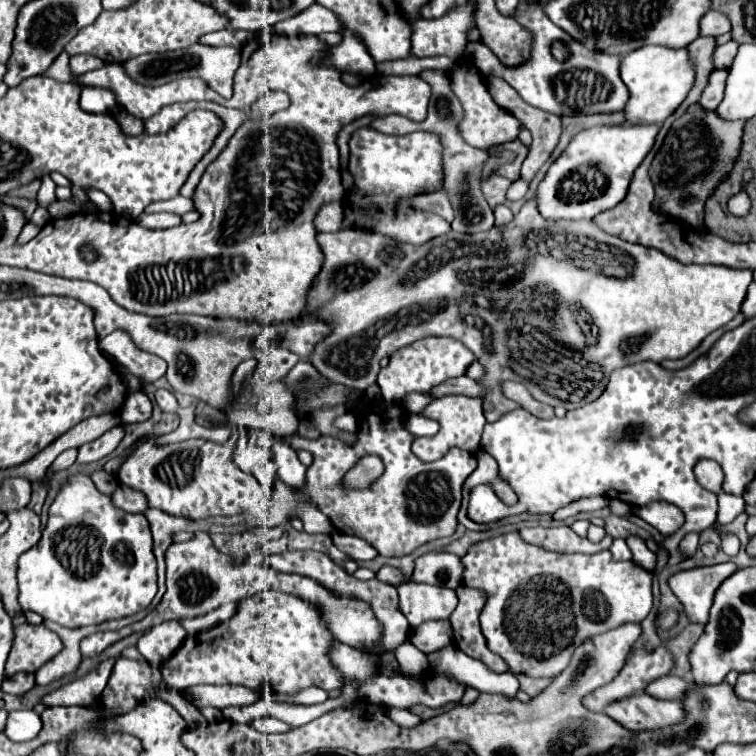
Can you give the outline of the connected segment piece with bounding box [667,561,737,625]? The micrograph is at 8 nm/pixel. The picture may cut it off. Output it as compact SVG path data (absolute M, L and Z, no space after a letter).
M731 561L719 563L719 565L705 565L705 567L685 569L685 571L675 573L673 579L669 577L667 583L669 583L671 591L677 595L677 599L683 603L683 607L685 607L685 611L687 611L687 617L689 617L693 623L705 625L705 623L709 621L709 609L711 609L711 603L713 603L713 591L717 591L721 579L727 579L735 569L737 569L737 565L731 563Z

